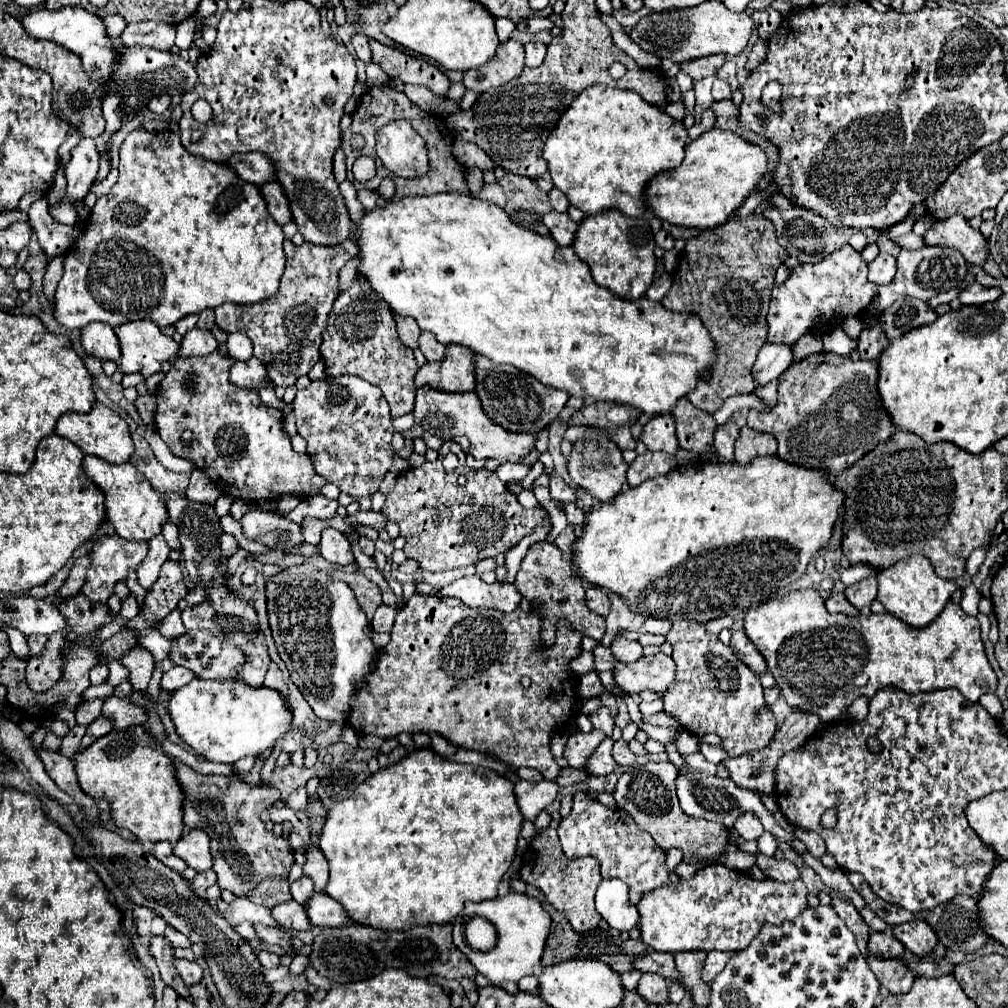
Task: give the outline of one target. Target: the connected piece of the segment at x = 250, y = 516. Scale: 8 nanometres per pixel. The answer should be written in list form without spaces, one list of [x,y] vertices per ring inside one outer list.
[[[251,509],[241,517],[243,535],[253,541],[261,541],[271,549],[291,551],[295,545],[303,543],[301,527],[293,521],[287,521],[275,513]]]

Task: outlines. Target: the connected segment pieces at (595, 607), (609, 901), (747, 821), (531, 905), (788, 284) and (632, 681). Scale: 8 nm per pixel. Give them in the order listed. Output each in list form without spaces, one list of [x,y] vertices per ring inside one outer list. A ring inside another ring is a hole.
[[[589,587],[587,593],[585,593],[585,601],[587,601],[587,607],[589,607],[591,611],[595,611],[597,615],[601,615],[601,617],[607,617],[609,611],[611,611],[611,599],[609,599],[607,593],[601,591],[601,589]]]
[[[603,879],[595,895],[599,915],[609,927],[619,931],[631,931],[639,923],[639,911],[629,901],[627,885],[621,879]]]
[[[751,813],[741,815],[741,817],[737,819],[737,823],[735,823],[735,829],[737,829],[737,833],[739,833],[745,841],[757,841],[757,839],[763,835],[763,825],[761,825],[761,821],[759,821],[755,815],[751,815]]]
[[[509,893],[505,897],[497,897],[491,901],[465,903],[465,909],[453,921],[453,943],[459,947],[459,951],[463,951],[467,955],[467,959],[473,963],[473,967],[483,977],[489,979],[491,985],[497,985],[501,981],[519,981],[521,977],[535,973],[535,967],[539,965],[539,959],[543,955],[543,947],[545,947],[545,941],[549,935],[549,925],[551,925],[551,917],[541,907],[541,903],[537,899],[531,899],[523,893]],[[475,915],[481,915],[487,921],[491,921],[497,931],[497,943],[487,953],[471,949],[463,937],[465,919],[475,917]]]
[[[843,245],[825,261],[801,265],[785,283],[773,287],[769,319],[769,343],[795,345],[797,339],[823,323],[841,325],[845,317],[863,317],[867,305],[877,297],[877,285],[867,281],[867,263],[851,245]]]
[[[665,653],[643,655],[635,663],[615,663],[613,677],[619,689],[627,695],[635,695],[641,689],[653,689],[659,695],[673,683],[673,659]]]

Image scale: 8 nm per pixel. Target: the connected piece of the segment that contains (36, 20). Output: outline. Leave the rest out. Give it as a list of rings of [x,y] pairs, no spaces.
[[[61,7],[61,9],[55,9],[55,11],[37,9],[37,11],[31,11],[29,15],[25,15],[21,19],[21,25],[23,25],[23,29],[27,31],[29,37],[55,41],[61,47],[79,55],[81,61],[83,61],[85,73],[91,77],[91,83],[95,85],[95,89],[99,93],[103,91],[103,85],[111,75],[111,65],[115,63],[117,55],[113,51],[111,39],[105,35],[105,25],[97,15],[85,11],[83,7]]]

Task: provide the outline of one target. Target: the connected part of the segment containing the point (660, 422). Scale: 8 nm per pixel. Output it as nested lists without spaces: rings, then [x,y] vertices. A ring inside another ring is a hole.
[[[657,415],[645,427],[641,441],[649,451],[667,451],[671,455],[677,453],[679,441],[675,435],[675,419],[671,415]]]

